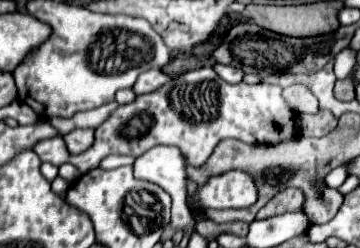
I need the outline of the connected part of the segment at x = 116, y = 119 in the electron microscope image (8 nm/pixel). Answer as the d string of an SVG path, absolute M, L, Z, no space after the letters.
M200 67L170 79L168 85L162 85L156 89L156 93L136 95L132 103L118 105L118 109L100 127L96 127L94 143L84 153L70 155L60 135L38 141L34 151L40 161L48 161L56 167L62 163L72 163L80 173L86 173L96 169L98 163L112 153L138 157L154 145L172 145L184 153L184 159L190 165L200 167L218 141L226 137L242 139L246 143L276 145L280 141L292 139L294 135L294 113L282 99L282 89L278 85L230 85L220 79L212 67Z

